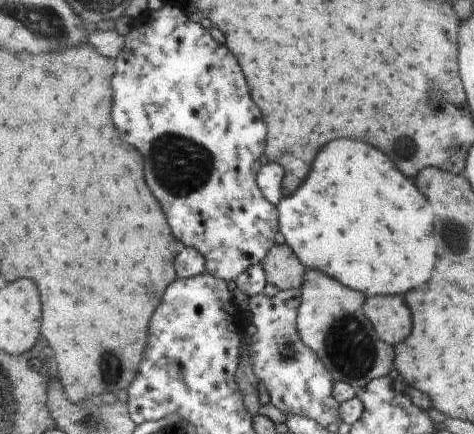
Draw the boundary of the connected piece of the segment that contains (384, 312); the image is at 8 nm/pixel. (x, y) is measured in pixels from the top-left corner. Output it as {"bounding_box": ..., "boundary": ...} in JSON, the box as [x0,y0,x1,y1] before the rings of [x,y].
{"bounding_box":[364,296,412,347],"boundary":[[[370,296],[364,300],[364,309],[368,320],[374,325],[375,332],[380,337],[380,340],[384,340],[386,344],[394,347],[394,344],[402,342],[410,330],[412,330],[412,316],[410,316],[410,310],[406,308],[404,300],[400,296]]]}

